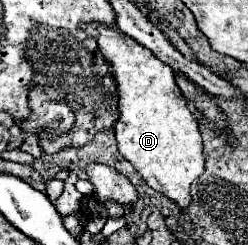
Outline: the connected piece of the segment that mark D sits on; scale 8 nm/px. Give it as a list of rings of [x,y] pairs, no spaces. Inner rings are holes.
[[[99,22],[85,24],[83,28],[89,38],[97,40],[97,48],[109,64],[109,74],[117,84],[119,118],[113,130],[119,154],[135,166],[147,186],[165,194],[181,208],[187,208],[191,202],[189,186],[205,170],[205,156],[197,120],[181,88],[177,88],[173,68],[117,28]]]

